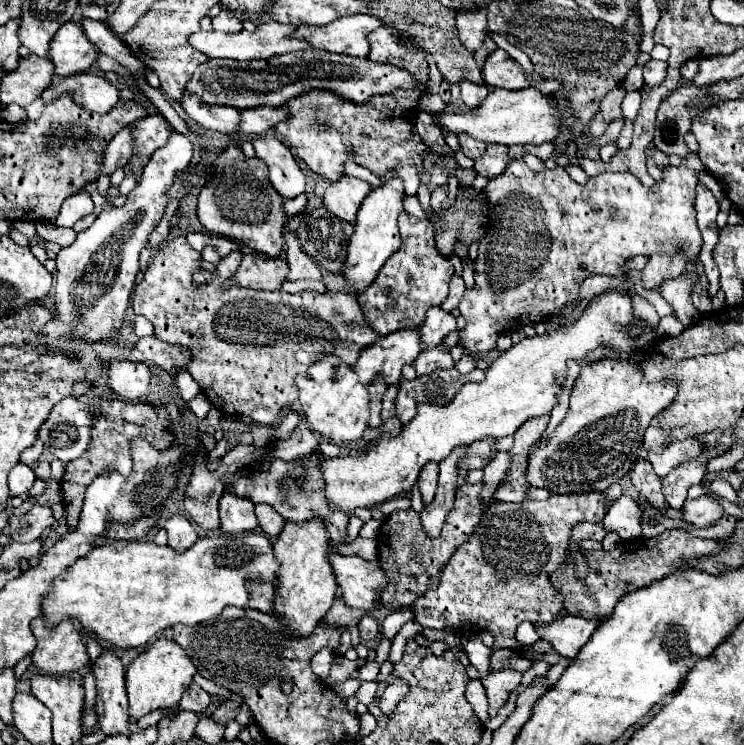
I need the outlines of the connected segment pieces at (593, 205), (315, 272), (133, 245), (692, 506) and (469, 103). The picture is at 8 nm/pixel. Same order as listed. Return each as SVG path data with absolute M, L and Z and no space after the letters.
M687 154L679 166L663 168L663 178L649 188L631 172L603 172L589 178L587 184L577 184L561 166L535 172L525 160L511 160L505 172L485 186L485 194L491 202L489 216L493 228L479 242L475 286L465 290L459 304L459 312L467 322L461 332L461 342L467 352L479 354L493 350L501 332L541 322L565 302L575 300L579 296L579 284L593 274L623 276L625 262L637 254L671 254L673 248L683 248L689 254L689 260L693 260L703 244L695 220L695 188L701 170L703 164L699 156Z
M285 230L285 244L287 244L287 266L289 266L289 274L287 280L303 280L303 278L311 278L311 280L321 280L321 268L301 250L299 244L299 236L293 230Z
M173 132L169 142L161 150L153 152L125 204L119 208L105 208L85 232L77 234L77 240L71 246L59 250L55 272L55 316L43 328L41 344L49 350L53 348L65 352L69 358L75 358L79 352L59 340L71 340L75 334L81 334L89 342L99 342L117 334L139 272L139 252L147 246L149 234L155 230L165 212L167 186L173 184L177 170L187 168L191 156L191 142L183 134Z
M703 494L697 500L685 500L683 510L685 510L685 520L701 528L709 528L723 518L723 506L719 496Z
M461 80L459 86L461 86L461 98L469 110L477 108L483 102L483 98L489 94L489 88L485 84L475 84L471 80Z

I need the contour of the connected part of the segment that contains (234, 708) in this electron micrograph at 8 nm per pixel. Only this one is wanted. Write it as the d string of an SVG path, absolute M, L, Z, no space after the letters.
M233 694L229 700L225 700L225 702L223 702L223 704L221 704L213 714L211 714L211 720L215 720L215 722L227 726L229 720L235 720L241 702L243 702L243 698L237 696L237 694Z

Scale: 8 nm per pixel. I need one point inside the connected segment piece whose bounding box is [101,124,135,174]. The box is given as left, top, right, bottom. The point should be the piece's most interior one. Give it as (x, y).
(119, 152)

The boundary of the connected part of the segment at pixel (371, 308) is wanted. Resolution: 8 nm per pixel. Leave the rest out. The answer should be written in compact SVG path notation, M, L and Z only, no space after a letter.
M403 212L399 216L399 232L403 240L401 248L391 256L391 260L383 264L373 284L357 294L367 322L381 336L403 328L421 326L425 320L425 312L433 306L439 306L447 298L449 282L455 272L451 262L435 250L433 228L427 220L417 220L415 216Z

